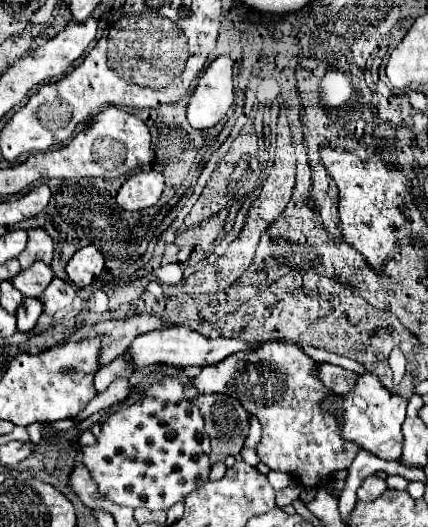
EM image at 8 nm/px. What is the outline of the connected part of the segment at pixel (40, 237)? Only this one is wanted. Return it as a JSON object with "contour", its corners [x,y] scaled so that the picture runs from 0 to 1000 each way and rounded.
{"contour":[[[65,435],[65,465],[61,472],[42,484],[42,495],[51,510],[70,507],[79,495],[103,495],[121,499],[121,454],[103,435]]]}

